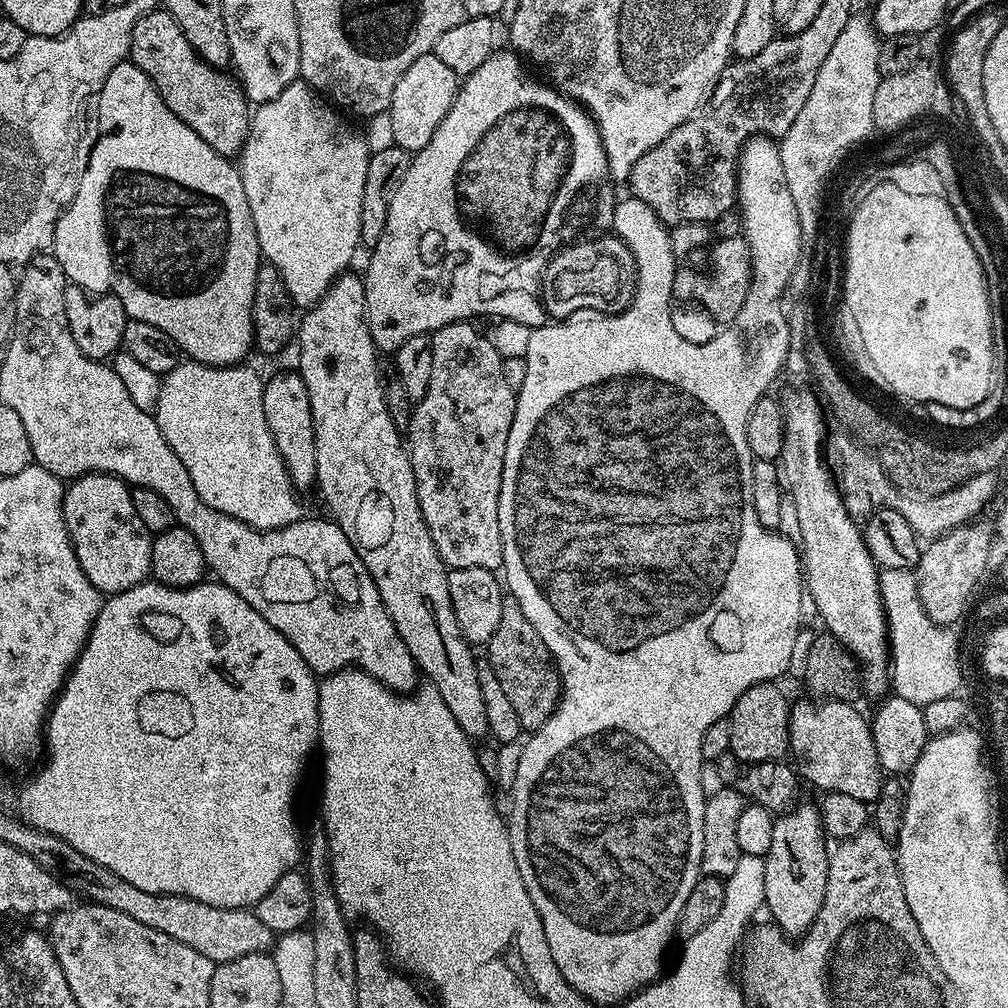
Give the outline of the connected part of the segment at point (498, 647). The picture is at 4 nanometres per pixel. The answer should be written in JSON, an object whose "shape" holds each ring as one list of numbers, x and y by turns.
{"shape":[[511,594,504,597,502,618,498,618,498,630,488,640,486,651,486,663,494,670,494,678,498,678,506,699,514,705,521,729,528,734,537,732,560,703,560,671,556,669,552,651,538,638,538,630,534,630,530,618,522,614,522,606]]}

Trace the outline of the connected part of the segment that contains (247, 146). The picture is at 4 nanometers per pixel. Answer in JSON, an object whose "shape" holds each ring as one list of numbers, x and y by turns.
{"shape":[[303,82,291,84,286,86,286,90,282,90,282,94,278,94,278,98,270,98,270,102,259,105,251,113,248,137,238,157,242,190,246,190,246,198,250,202,250,214,254,218,254,230,258,234,261,257,280,271,282,282,286,282,286,290,290,294,293,305,300,310,311,308,323,298,329,286,336,281,336,277,343,276,349,271,348,263,355,258,356,248,361,247,362,190,366,186,366,166,370,153,363,135,359,131,355,132,343,118,345,119,321,93,311,88,309,84]]}

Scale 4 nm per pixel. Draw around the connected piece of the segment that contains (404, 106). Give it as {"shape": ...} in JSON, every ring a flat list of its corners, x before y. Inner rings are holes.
{"shape":[[435,51,427,52,425,56,414,61,406,74,398,78,398,86,394,86,394,98,390,98,387,111,394,129,395,147,413,154,421,152,426,142,434,138,434,130,438,130,442,118,446,118,456,97,457,87,458,77,454,70,444,65]]}

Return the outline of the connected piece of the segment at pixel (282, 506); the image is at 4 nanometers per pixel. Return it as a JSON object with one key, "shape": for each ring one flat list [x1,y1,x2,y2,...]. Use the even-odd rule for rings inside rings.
{"shape":[[185,359,161,379,154,415,162,438,166,438,170,450,174,450,182,466,186,466,186,474,190,474,190,482,194,482,194,490,198,490,198,498,202,498,206,506,228,514,230,518,238,518,238,522,246,522,251,528,284,528,302,518,300,500,296,497,298,490,292,485,266,422,266,410,262,406,265,377,246,365,241,362,227,368,215,368]]}

